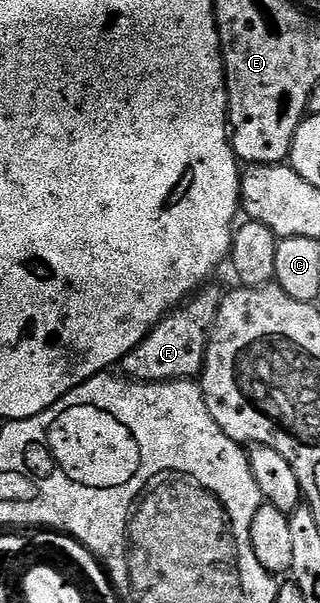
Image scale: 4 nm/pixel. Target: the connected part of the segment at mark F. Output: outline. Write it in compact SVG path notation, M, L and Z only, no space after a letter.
M207 285L186 299L158 325L148 332L148 336L120 363L120 370L125 377L136 382L177 382L194 380L202 373L202 364L206 355L206 341L210 339L210 329L216 320L222 294L216 287Z

